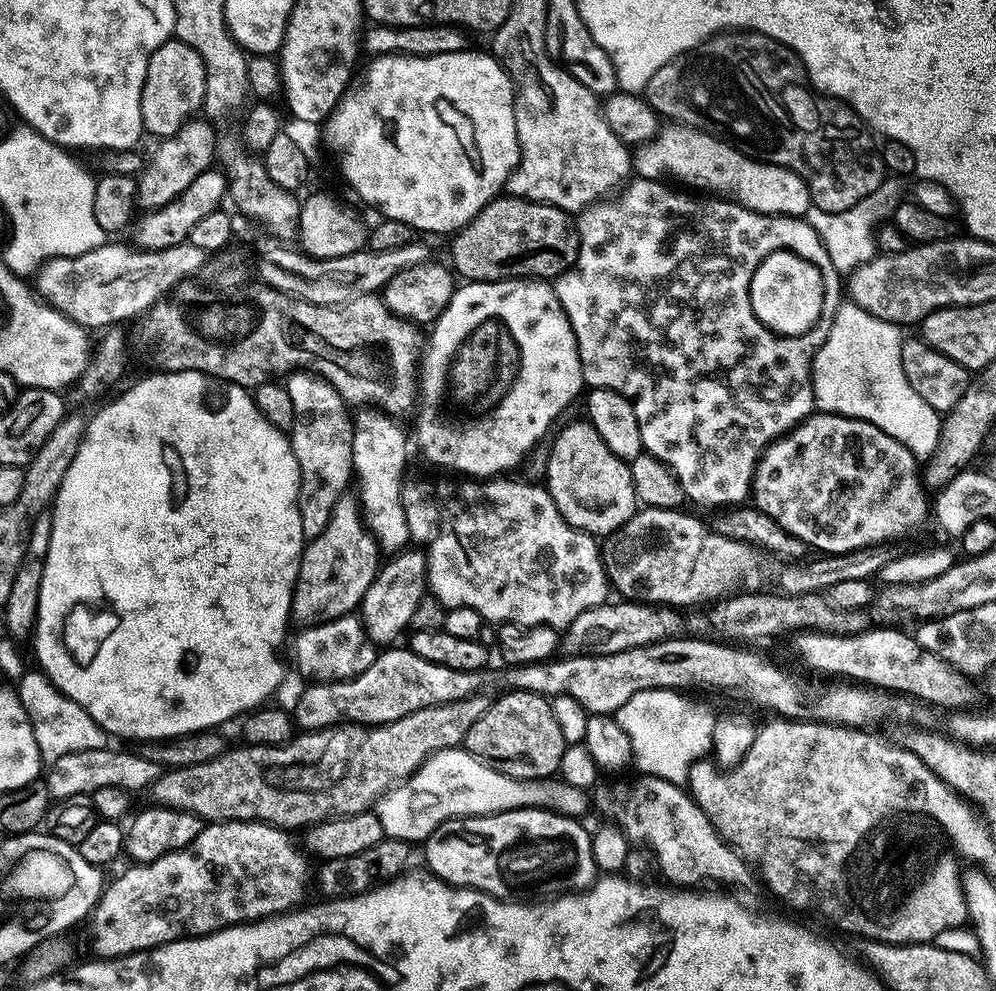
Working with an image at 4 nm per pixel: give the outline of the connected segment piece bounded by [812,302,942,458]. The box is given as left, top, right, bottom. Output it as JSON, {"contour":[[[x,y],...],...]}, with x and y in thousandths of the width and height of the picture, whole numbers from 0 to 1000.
{"contour":[[[844,306],[835,322],[829,345],[825,345],[825,349],[819,354],[819,360],[815,362],[818,411],[825,416],[836,416],[838,420],[852,420],[858,424],[873,426],[882,430],[882,434],[894,438],[894,442],[906,446],[906,450],[910,450],[914,458],[921,462],[934,462],[942,450],[946,420],[918,395],[914,385],[910,385],[910,373],[906,373],[906,349],[909,340],[904,339],[904,335],[901,328],[865,313],[860,307]]]}

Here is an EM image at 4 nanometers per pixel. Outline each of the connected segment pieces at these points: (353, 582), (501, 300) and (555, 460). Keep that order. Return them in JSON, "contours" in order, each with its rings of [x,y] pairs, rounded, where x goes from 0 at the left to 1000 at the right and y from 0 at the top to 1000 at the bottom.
{"contours":[[[[347,498],[335,511],[335,519],[331,519],[327,535],[305,550],[305,560],[301,562],[299,583],[293,596],[292,629],[313,634],[356,619],[383,572],[384,558],[365,529],[358,502]]],[[[515,281],[512,283],[492,283],[489,285],[466,285],[459,290],[458,296],[448,313],[433,328],[434,340],[429,340],[424,384],[422,387],[422,425],[418,428],[418,444],[426,455],[426,460],[442,472],[455,472],[455,477],[470,482],[498,482],[510,478],[513,472],[527,467],[528,461],[539,451],[538,448],[550,436],[550,431],[573,410],[582,395],[587,395],[586,374],[582,364],[582,354],[578,348],[578,335],[574,332],[572,321],[564,313],[558,300],[558,292],[546,281]]],[[[593,426],[585,427],[572,428],[559,438],[550,456],[548,491],[573,533],[609,543],[641,516],[637,482],[632,465],[620,462],[604,446]]]]}

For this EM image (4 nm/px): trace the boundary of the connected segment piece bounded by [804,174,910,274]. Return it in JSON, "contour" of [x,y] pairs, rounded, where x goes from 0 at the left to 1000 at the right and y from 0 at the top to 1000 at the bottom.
{"contour":[[[891,177],[881,192],[871,196],[869,200],[857,208],[847,213],[829,213],[814,208],[807,219],[814,230],[825,240],[829,248],[830,256],[833,257],[834,264],[840,273],[852,275],[862,267],[868,266],[880,256],[881,249],[879,245],[878,233],[881,228],[892,221],[895,221],[897,215],[911,201],[914,186],[907,178]]]}

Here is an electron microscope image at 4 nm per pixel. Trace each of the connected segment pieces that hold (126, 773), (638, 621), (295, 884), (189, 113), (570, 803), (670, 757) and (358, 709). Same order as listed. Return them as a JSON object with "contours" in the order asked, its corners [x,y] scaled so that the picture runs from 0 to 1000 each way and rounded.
{"contours":[[[[115,753],[107,755],[99,755],[98,757],[78,757],[78,761],[62,761],[62,765],[51,768],[52,775],[46,779],[46,790],[53,808],[65,807],[71,803],[87,803],[94,797],[102,797],[102,793],[118,793],[126,795],[128,799],[140,801],[141,798],[152,796],[154,787],[159,782],[159,773],[155,769],[151,769],[151,765],[143,765],[140,757],[133,759],[119,759]]],[[[607,607],[580,620],[565,639],[564,654],[572,662],[603,662],[637,656],[663,646],[677,646],[688,641],[687,626],[675,612],[660,612],[646,607]]],[[[256,827],[213,829],[189,856],[167,862],[150,872],[129,874],[133,876],[127,877],[100,901],[90,921],[95,964],[100,967],[129,965],[133,961],[146,961],[148,957],[158,957],[190,945],[209,945],[234,932],[251,932],[254,928],[296,917],[304,909],[301,907],[305,904],[305,891],[311,888],[311,876],[309,880],[306,861],[300,855],[297,857],[289,844],[292,843],[286,837]]],[[[168,40],[151,59],[147,67],[147,83],[143,87],[143,123],[151,138],[174,137],[184,126],[204,110],[207,91],[207,71],[203,59],[187,42]]],[[[463,753],[438,759],[409,787],[389,795],[376,812],[387,845],[411,850],[429,848],[444,829],[457,823],[491,823],[515,819],[518,815],[548,815],[562,823],[582,825],[592,815],[592,803],[587,796],[572,793],[561,785],[518,787],[472,762]]],[[[658,694],[657,696],[645,696],[641,700],[637,700],[637,704],[633,704],[633,708],[629,708],[629,712],[624,712],[616,719],[617,727],[620,733],[623,734],[629,741],[630,745],[633,745],[633,753],[635,754],[635,766],[637,768],[638,774],[643,774],[642,778],[649,783],[660,783],[665,785],[669,789],[674,791],[682,791],[684,793],[690,792],[691,782],[693,777],[699,769],[708,766],[715,759],[715,742],[717,741],[717,733],[720,729],[720,724],[718,721],[714,723],[707,714],[702,714],[701,711],[697,710],[695,707],[690,706],[688,699],[683,696],[676,696],[674,694]]],[[[402,652],[383,657],[378,667],[354,686],[310,689],[309,695],[297,706],[296,734],[320,739],[323,735],[336,735],[338,731],[391,731],[425,714],[460,708],[483,697],[482,678],[452,676],[452,672],[440,672],[428,668],[428,664],[420,664],[420,660],[409,653],[398,653]]]]}

